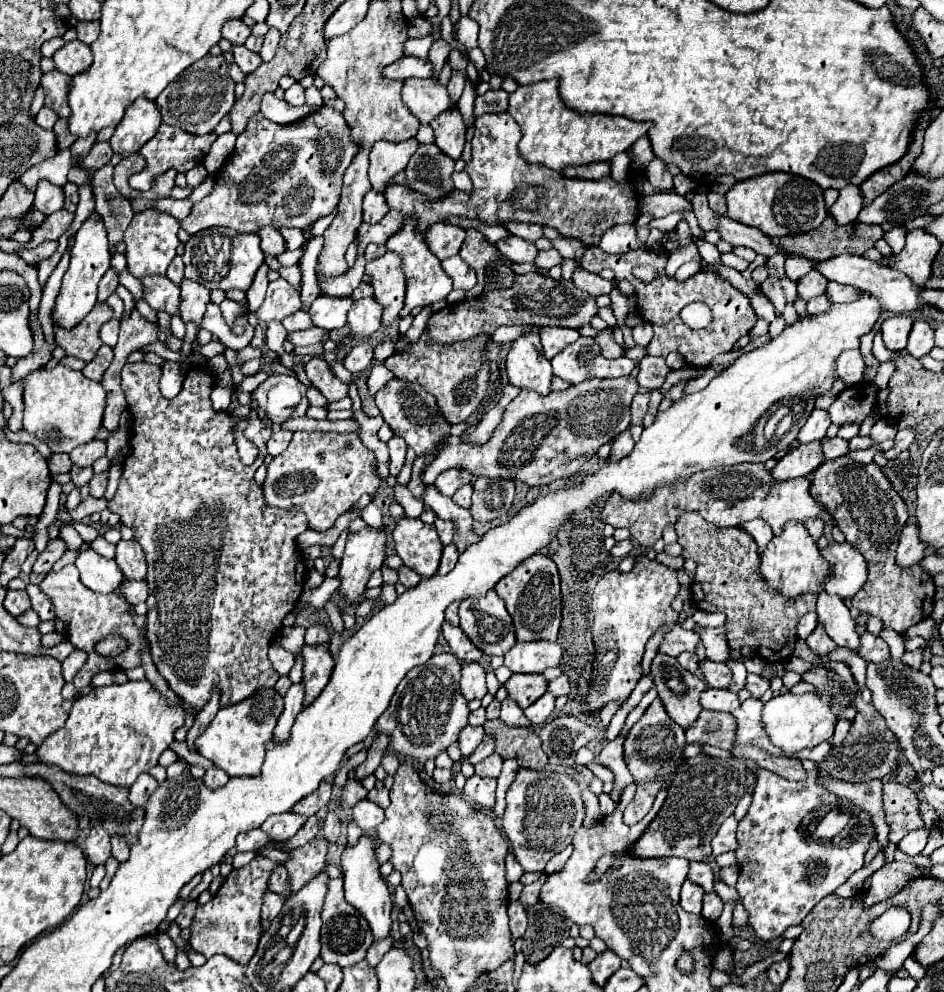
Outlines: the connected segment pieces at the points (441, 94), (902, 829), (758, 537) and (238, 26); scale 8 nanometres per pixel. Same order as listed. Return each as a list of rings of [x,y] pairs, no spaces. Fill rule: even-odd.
[[[406,80],[402,100],[422,124],[430,124],[430,120],[452,106],[446,86],[442,86],[438,80]]]
[[[884,782],[884,810],[890,824],[890,842],[894,844],[898,844],[910,830],[922,828],[918,798],[902,784]]]
[[[752,520],[752,522],[744,522],[742,524],[742,528],[756,540],[756,544],[758,544],[758,550],[764,550],[766,546],[768,546],[768,542],[772,540],[772,530],[770,530],[770,526],[766,526],[766,522],[762,522],[762,520]]]
[[[238,20],[238,22],[226,22],[226,26],[222,28],[222,38],[226,38],[234,46],[244,44],[248,36],[250,36],[250,28],[242,20]]]

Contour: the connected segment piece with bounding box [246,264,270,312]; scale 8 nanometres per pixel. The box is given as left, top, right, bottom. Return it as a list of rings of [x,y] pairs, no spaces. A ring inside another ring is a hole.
[[[262,264],[262,268],[258,270],[252,286],[246,290],[246,300],[248,300],[248,310],[250,312],[256,312],[262,302],[264,302],[264,296],[266,296],[266,286],[268,286],[268,280],[266,280],[266,272],[270,268],[266,264]]]

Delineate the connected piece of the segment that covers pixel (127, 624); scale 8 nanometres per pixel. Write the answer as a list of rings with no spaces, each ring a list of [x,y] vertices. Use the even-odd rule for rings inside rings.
[[[74,564],[70,566],[64,566],[60,572],[48,572],[46,578],[40,582],[40,590],[50,598],[52,606],[54,606],[54,612],[58,618],[64,620],[66,624],[66,634],[68,634],[68,640],[78,648],[78,650],[84,650],[88,654],[88,660],[86,664],[78,670],[78,674],[74,676],[74,686],[76,690],[84,688],[90,684],[92,676],[102,672],[102,670],[128,670],[128,668],[136,668],[136,666],[142,666],[142,660],[140,660],[140,652],[146,648],[146,638],[144,638],[144,632],[136,628],[134,624],[134,618],[130,614],[130,606],[126,600],[122,600],[118,594],[106,594],[106,596],[100,596],[96,592],[90,592],[82,586],[82,582],[78,580],[78,570]],[[108,634],[120,634],[122,638],[126,638],[130,642],[130,648],[126,652],[122,652],[120,656],[116,658],[106,658],[106,656],[100,656],[94,652],[94,646],[98,640],[102,640],[104,636]]]

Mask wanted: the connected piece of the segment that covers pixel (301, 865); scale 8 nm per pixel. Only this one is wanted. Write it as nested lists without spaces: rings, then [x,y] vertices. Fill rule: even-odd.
[[[318,836],[312,838],[308,844],[288,850],[288,860],[284,862],[286,870],[288,870],[288,884],[292,888],[292,894],[296,894],[310,878],[314,878],[314,874],[318,874],[318,870],[322,870],[326,866],[326,852],[328,852],[328,840]]]

